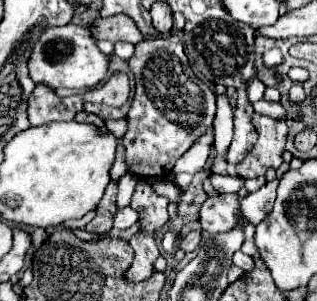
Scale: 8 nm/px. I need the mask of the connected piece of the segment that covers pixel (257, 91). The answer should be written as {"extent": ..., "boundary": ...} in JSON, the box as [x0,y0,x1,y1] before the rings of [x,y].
{"extent":[247,78,265,104],"boundary":[[[253,78],[253,80],[249,80],[247,84],[249,84],[249,86],[247,86],[247,98],[249,98],[249,102],[253,104],[255,100],[261,100],[261,98],[263,98],[263,90],[265,90],[263,82],[257,80],[257,78]]]}

